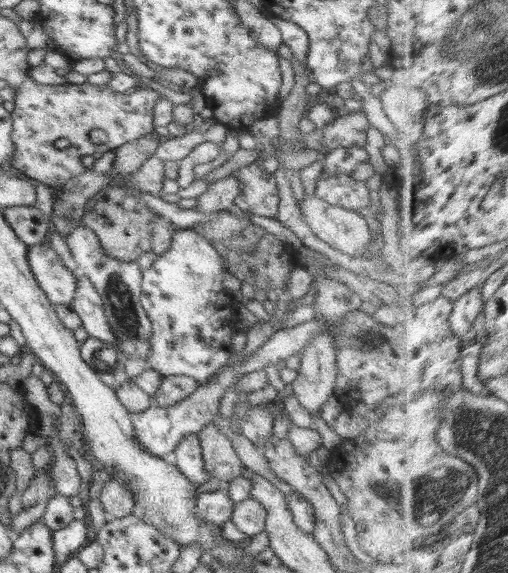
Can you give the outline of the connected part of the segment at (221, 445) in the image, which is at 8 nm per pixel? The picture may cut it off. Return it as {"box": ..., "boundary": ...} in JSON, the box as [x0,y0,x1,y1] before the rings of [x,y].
{"box":[197,422,245,493],"boundary":[[[210,422],[197,434],[200,442],[203,464],[209,481],[199,486],[200,493],[215,492],[222,488],[220,484],[228,484],[242,477],[245,468],[234,451],[229,439],[226,439]]]}

